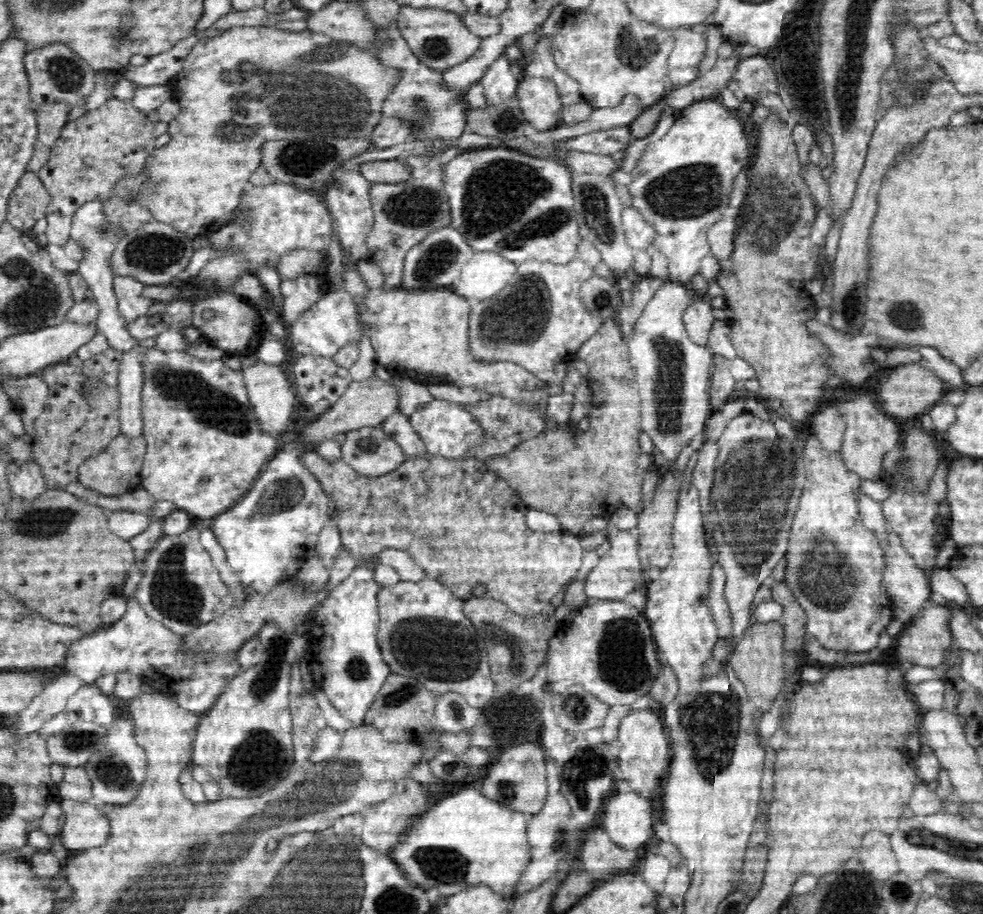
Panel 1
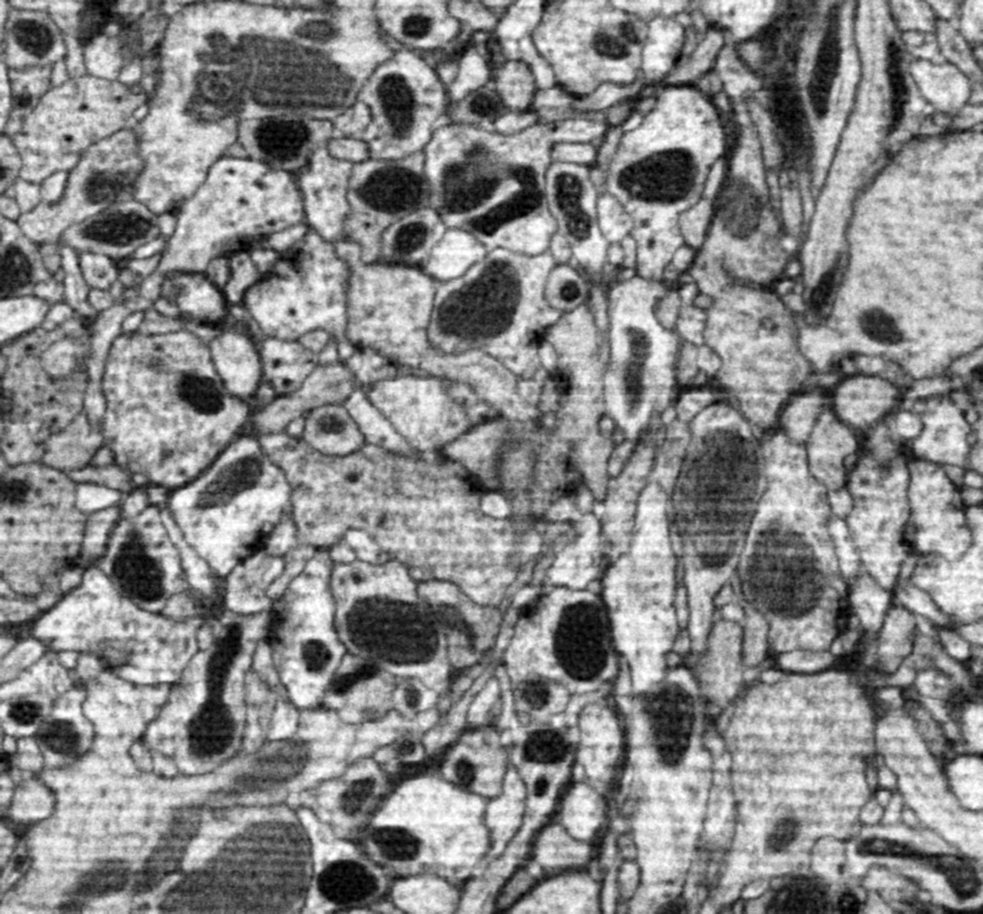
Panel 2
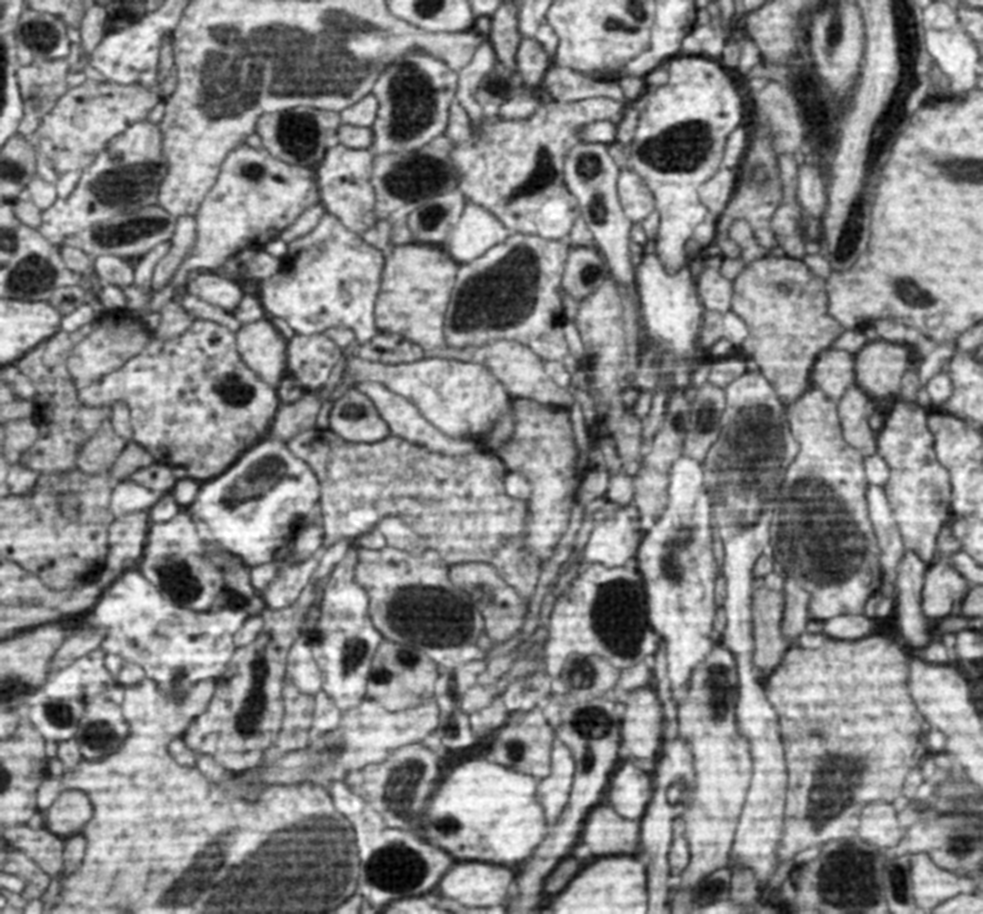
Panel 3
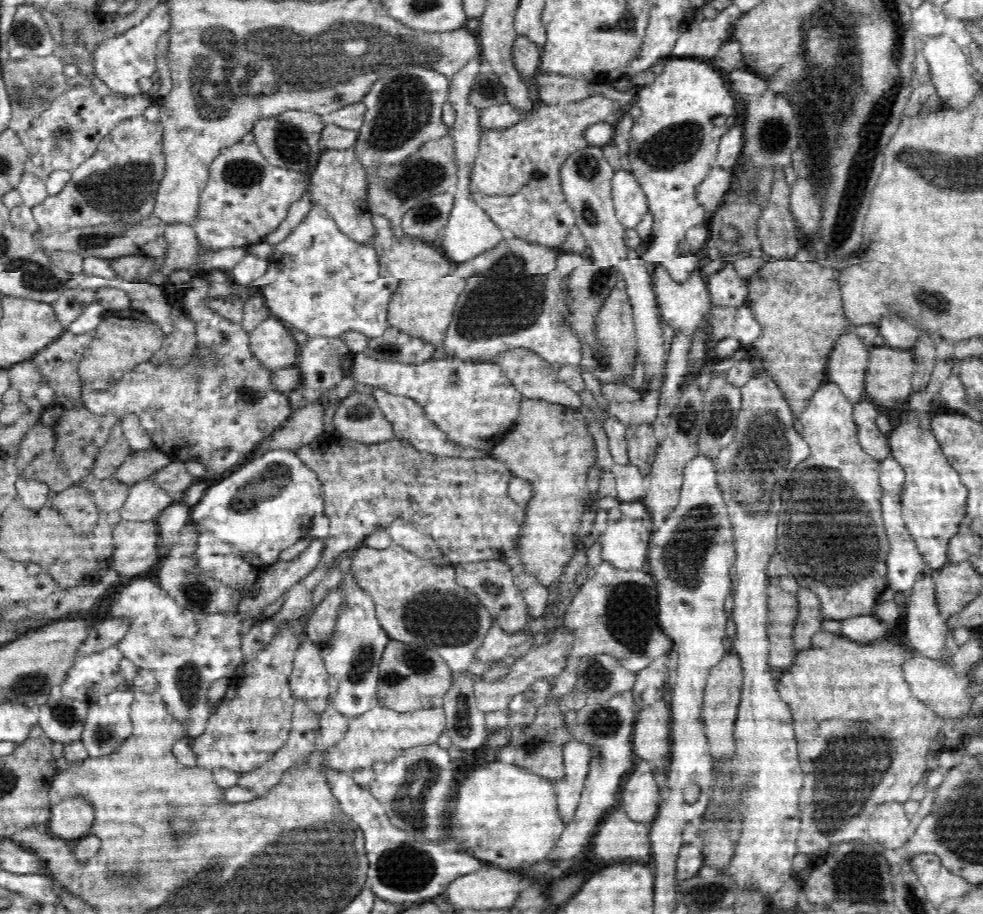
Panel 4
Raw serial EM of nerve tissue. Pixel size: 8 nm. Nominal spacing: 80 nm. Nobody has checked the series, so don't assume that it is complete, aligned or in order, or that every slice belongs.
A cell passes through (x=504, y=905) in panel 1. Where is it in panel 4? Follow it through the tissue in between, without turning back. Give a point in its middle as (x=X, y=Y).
(x=489, y=889)

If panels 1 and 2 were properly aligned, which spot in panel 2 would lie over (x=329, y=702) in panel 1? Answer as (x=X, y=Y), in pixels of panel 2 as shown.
(x=285, y=679)

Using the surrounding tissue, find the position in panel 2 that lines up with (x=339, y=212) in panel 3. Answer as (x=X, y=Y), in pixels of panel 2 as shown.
(x=322, y=224)

